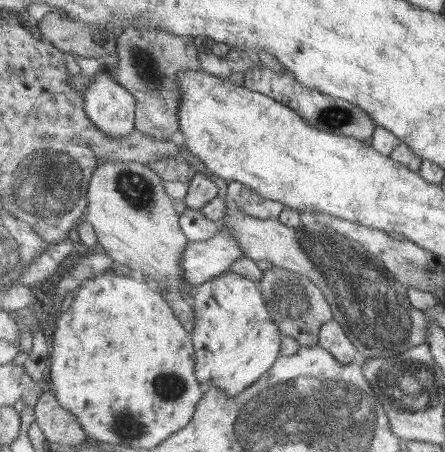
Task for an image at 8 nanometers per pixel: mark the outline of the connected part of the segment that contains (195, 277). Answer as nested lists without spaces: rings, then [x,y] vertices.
[[[223,227],[220,232],[208,242],[189,241],[180,264],[183,268],[186,282],[197,292],[204,283],[230,271],[230,267],[243,258],[242,249]]]

